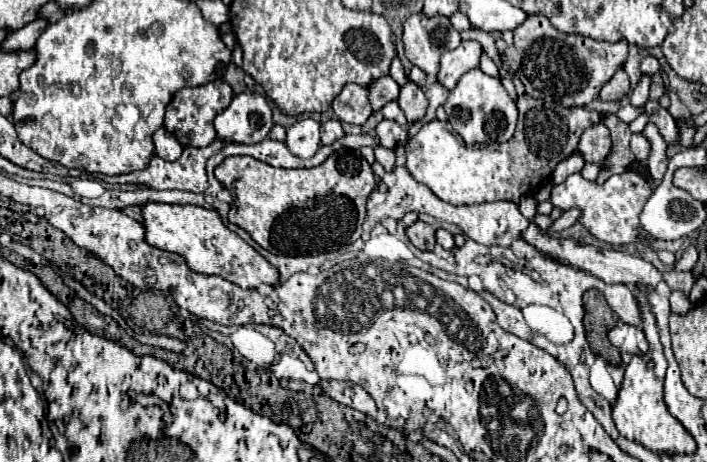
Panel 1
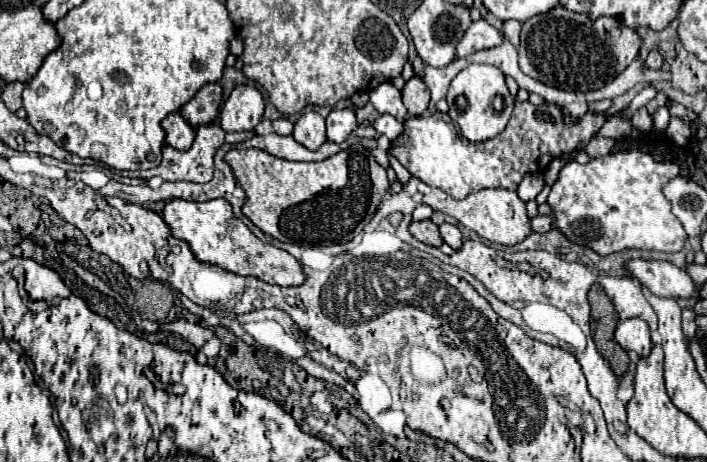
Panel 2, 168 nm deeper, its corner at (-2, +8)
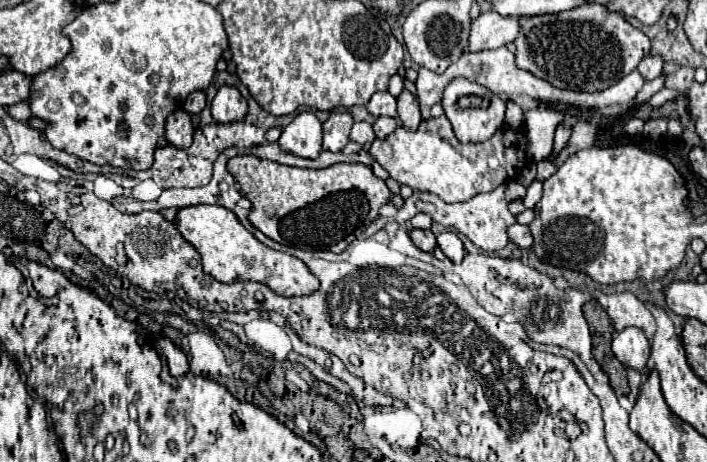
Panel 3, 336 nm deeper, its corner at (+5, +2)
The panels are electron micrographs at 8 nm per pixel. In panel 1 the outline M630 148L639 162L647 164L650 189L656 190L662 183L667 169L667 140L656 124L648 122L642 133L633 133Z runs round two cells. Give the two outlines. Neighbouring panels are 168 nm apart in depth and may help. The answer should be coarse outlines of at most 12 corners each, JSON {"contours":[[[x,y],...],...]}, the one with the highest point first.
{"contours":[[[656,124],[642,131],[651,145],[647,160],[650,189],[662,183],[667,169],[667,140]],[[633,133],[630,148],[639,162],[647,163],[651,145],[642,133]]]}

